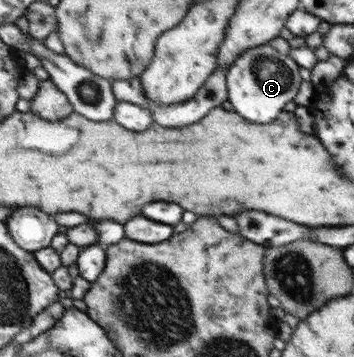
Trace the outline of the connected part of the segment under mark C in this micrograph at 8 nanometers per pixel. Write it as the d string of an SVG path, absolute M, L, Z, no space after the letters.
M269 44L257 46L243 52L228 69L228 96L233 109L245 119L256 124L268 124L285 112L285 105L293 99L299 85L298 65L287 55L279 53Z

